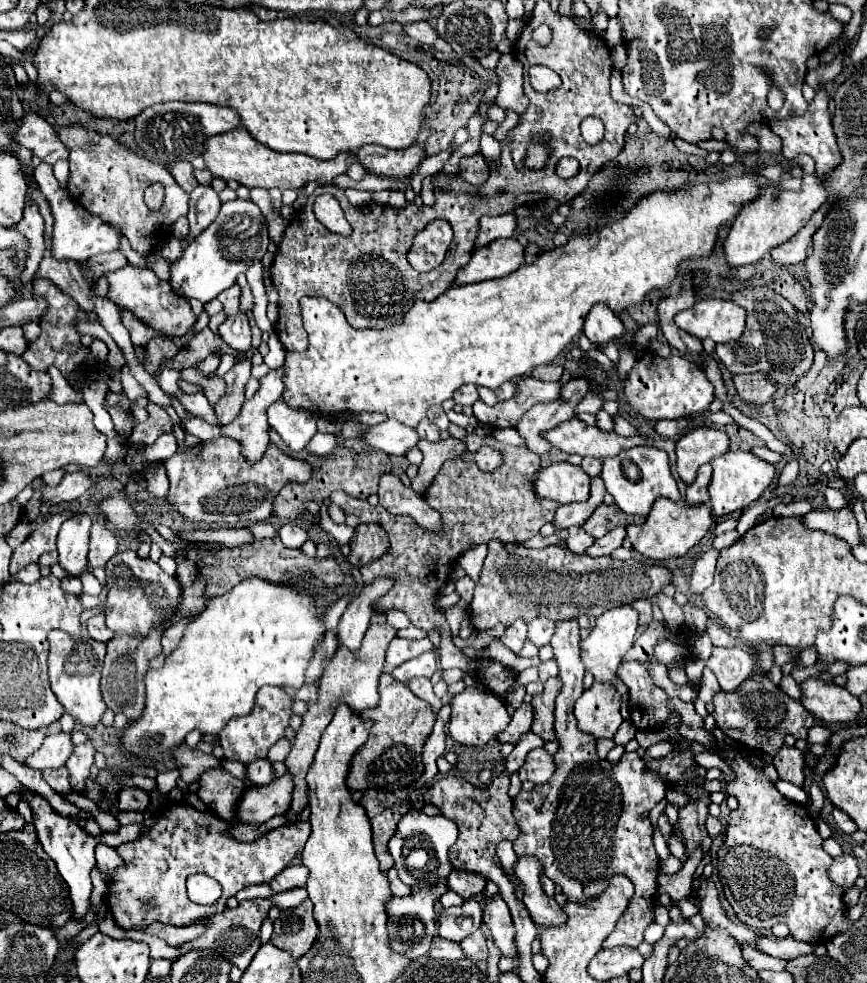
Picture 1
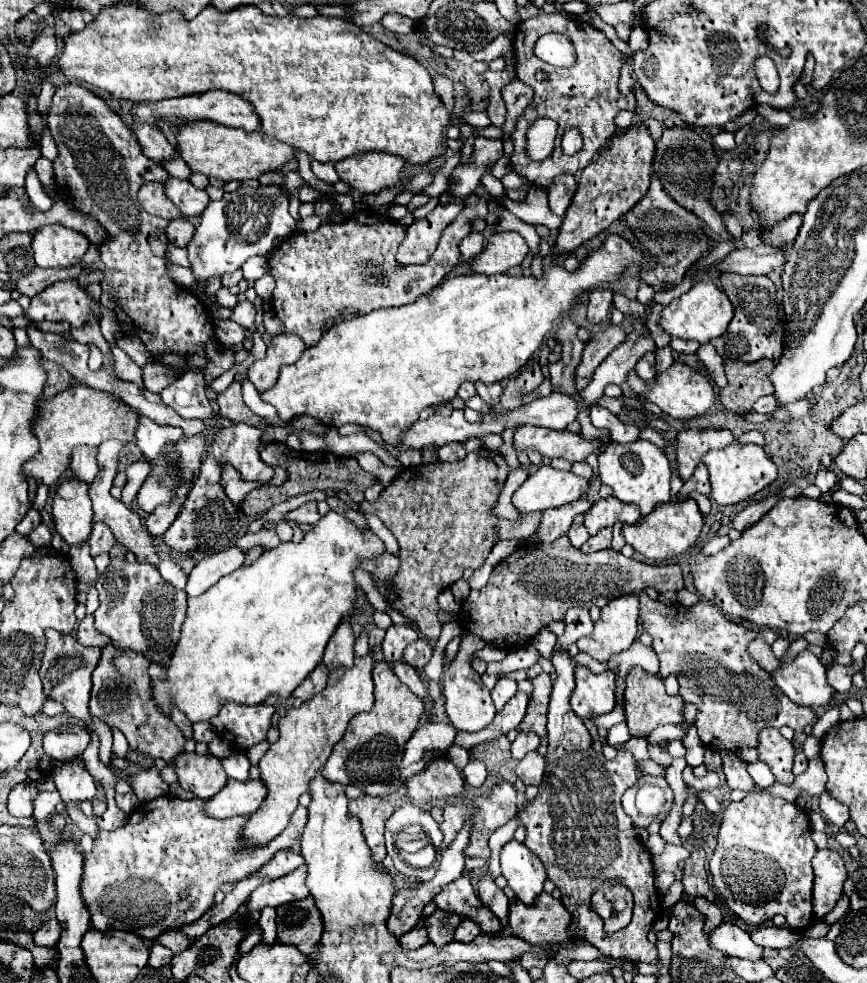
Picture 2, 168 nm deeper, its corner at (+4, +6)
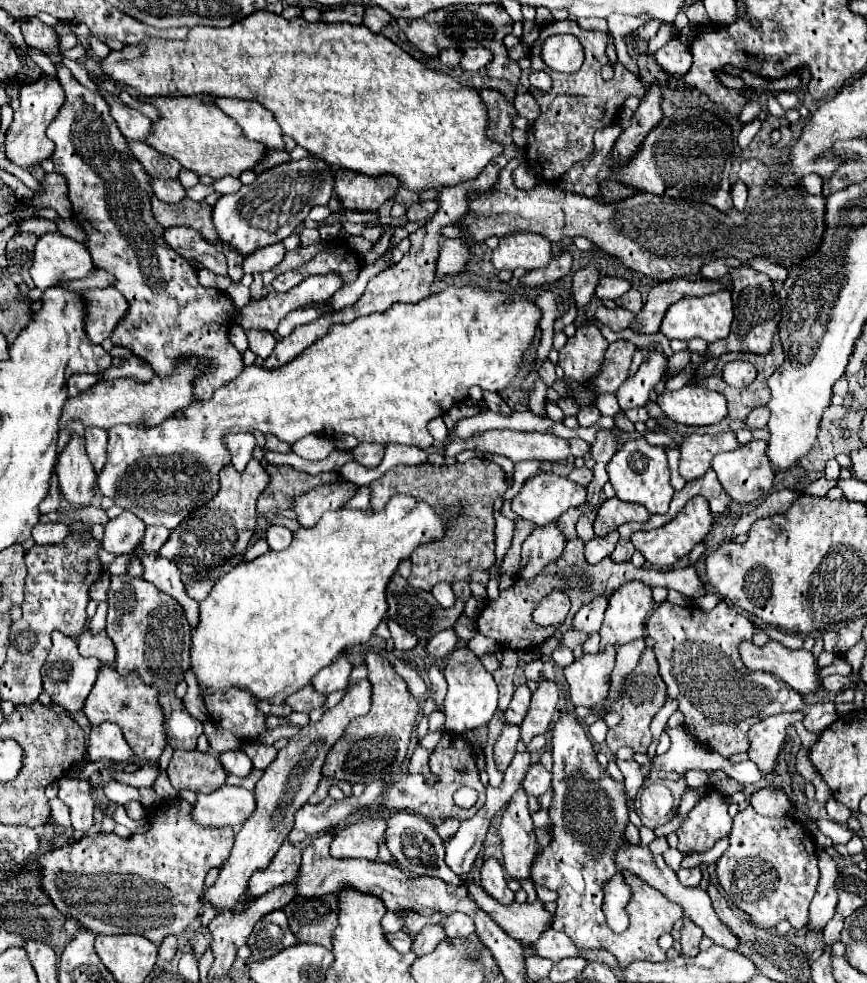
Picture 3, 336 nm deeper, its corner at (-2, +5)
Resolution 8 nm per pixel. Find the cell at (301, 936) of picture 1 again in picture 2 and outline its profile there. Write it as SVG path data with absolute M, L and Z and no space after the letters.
M314 898L306 902L290 902L276 908L278 912L278 942L296 946L302 954L310 954L322 934L322 918L316 910Z

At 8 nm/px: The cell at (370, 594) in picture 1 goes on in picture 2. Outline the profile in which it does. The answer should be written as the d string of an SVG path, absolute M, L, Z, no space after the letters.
M340 622L340 626L336 628L336 632L332 634L326 650L324 650L324 658L322 662L328 666L328 670L336 668L336 666L352 666L354 660L354 630L350 622Z

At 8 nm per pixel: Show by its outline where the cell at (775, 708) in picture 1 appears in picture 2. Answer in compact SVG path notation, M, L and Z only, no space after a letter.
M640 592L638 598L644 630L654 638L652 648L660 658L660 676L678 674L680 696L686 704L694 702L700 708L696 728L706 746L716 750L756 746L758 734L764 728L790 726L794 732L800 732L816 718L810 708L796 706L782 694L772 680L772 674L748 654L748 644L754 638L774 642L778 638L776 632L746 630L730 622L706 600L686 608L680 604L664 606L658 600L650 600L646 592Z

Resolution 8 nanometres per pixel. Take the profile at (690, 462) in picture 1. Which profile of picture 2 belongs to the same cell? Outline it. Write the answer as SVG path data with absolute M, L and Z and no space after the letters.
M696 428L682 430L676 438L676 460L678 474L682 480L688 480L694 468L700 464L700 458L714 448L724 448L732 444L732 432L726 428Z

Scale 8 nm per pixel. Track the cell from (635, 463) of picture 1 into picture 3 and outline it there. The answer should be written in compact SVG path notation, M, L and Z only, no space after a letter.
M644 437L626 441L620 451L610 459L608 467L610 483L616 491L616 497L620 501L628 503L640 503L650 513L668 513L668 505L672 501L674 489L670 487L670 471L668 471L668 459L666 451L662 447L650 445Z

